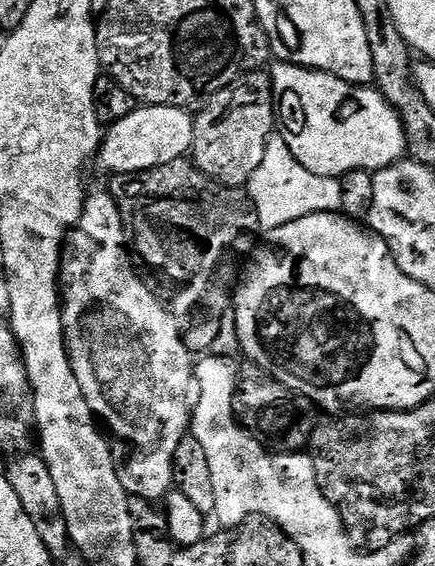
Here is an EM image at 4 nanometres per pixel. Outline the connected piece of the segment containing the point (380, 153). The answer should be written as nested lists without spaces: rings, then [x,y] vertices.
[[[276,62],[271,65],[272,98],[278,121],[278,135],[290,146],[290,154],[314,174],[342,177],[348,172],[362,170],[373,174],[405,159],[408,143],[396,109],[375,87],[351,84],[328,72],[300,68],[297,64]]]

